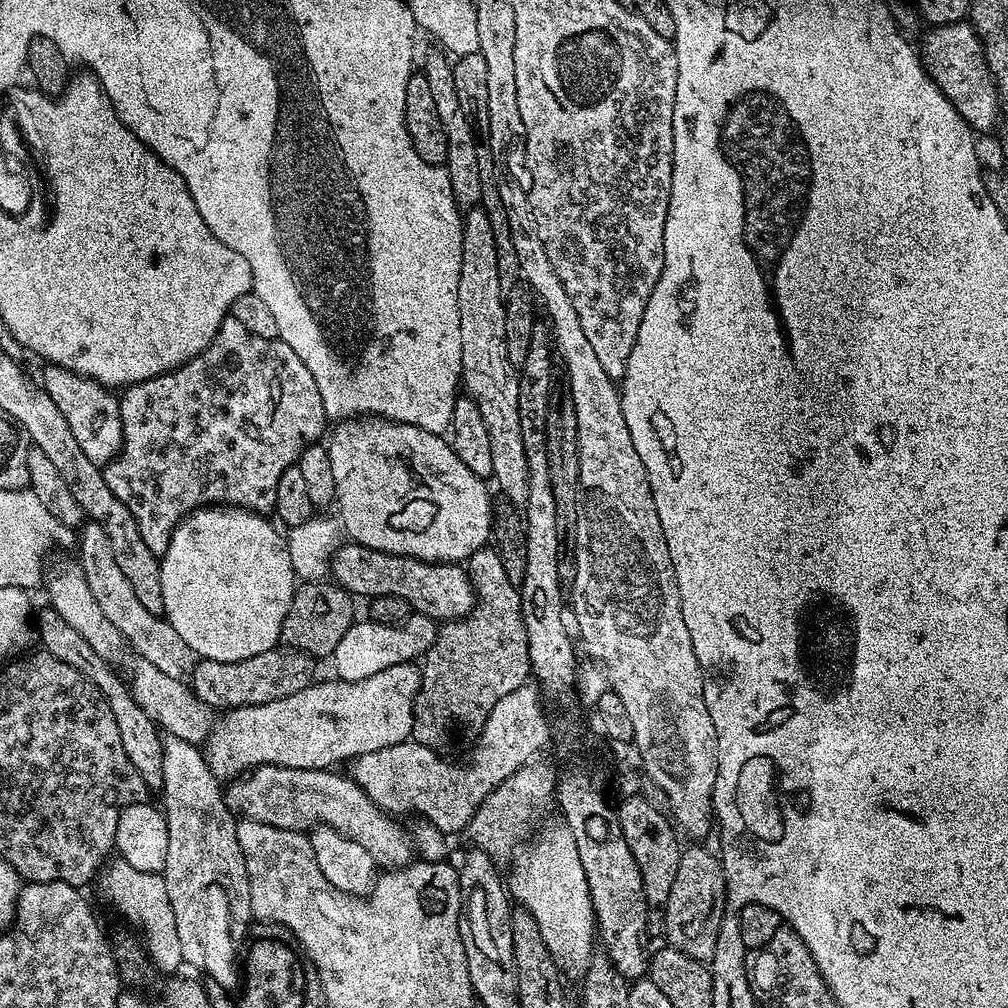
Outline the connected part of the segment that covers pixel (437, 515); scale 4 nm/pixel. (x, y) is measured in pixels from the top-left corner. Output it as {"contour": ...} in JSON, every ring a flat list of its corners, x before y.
{"contour":[[365,415,363,418,349,418,337,423,332,432,332,441,327,441,326,447,330,454,330,466,334,470,334,486,336,487,335,507,340,508,339,523,343,531,348,532,353,541,367,548,382,550,390,554,413,556,419,560,435,560,437,562,464,562,473,556,477,550,489,543,492,535,492,506,493,497,488,497,488,488,485,481,474,470,469,470,462,458,454,454,451,443,441,433,422,430,413,424,402,424,399,420,386,420,383,416]]}

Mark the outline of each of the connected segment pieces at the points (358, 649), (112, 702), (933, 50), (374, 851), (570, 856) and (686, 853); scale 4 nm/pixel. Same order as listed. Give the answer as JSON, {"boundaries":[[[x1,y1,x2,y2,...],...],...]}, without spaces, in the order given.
{"boundaries":[[[410,614,398,624,379,624,371,618,357,619,350,630,342,634,342,642,338,642,332,651,330,663,336,667,335,675,339,679,356,683,390,666,419,661,430,650,437,631,437,621,419,614]],[[44,606,41,612,39,609,34,620,34,628,38,633,38,640,44,643,41,644,43,651,74,666,74,670,78,670,86,679,94,682,94,686,98,686,98,690,106,698,106,702,118,722,118,734,122,738,122,750,126,750,126,758,130,758,130,762,134,762,134,770,138,770,138,774,142,774,142,782,146,782,146,786,150,790,162,789,162,746,164,745,162,732,140,709,138,702,132,697,129,685,125,681,123,684,112,673,113,665,109,661,103,660,98,654,94,654,94,646,90,646,90,642,86,642,86,638,82,638,82,634,78,634,78,630,74,630,66,622,66,618,62,618,62,614,58,614,52,607]],[[971,23,942,24,928,31,932,32,925,31,924,41,918,44,920,62,928,71,928,77,977,133,988,132,992,127,995,129,1002,101,996,90,996,81,988,69,984,47]],[[264,764,261,768,253,768,251,772,247,773,243,779,237,778,227,785,223,789,224,800,228,803,229,808,233,813,239,814,241,817,257,820,263,824,270,824,272,826,278,826,282,830,294,830,295,832,304,832,305,830,311,830,316,827,317,824,328,824,334,830,338,830,342,835,349,836,354,842,358,842,358,846,364,846,366,850,378,861,381,865,391,866,393,869,404,867,406,864,413,863,414,860,414,844,408,836,395,824,393,817,389,813,385,812,383,808,380,808,375,802,362,791,356,783,352,781,351,775,338,772,340,770,325,770,323,768,287,768,286,766,278,766,277,764]],[[559,827,546,829,525,852,515,853,516,865,506,884,511,899,534,914,542,942,546,942,546,950,550,950,556,967,565,973,583,974,594,955,596,913,592,910,586,870,582,870,582,858,578,858,578,846,574,846,574,838,567,827]],[[704,846,685,847,678,862,678,875,670,889,670,898,664,909,662,931,669,945,690,958,709,962,717,945,718,928,724,908,724,868,715,851,707,852]]]}

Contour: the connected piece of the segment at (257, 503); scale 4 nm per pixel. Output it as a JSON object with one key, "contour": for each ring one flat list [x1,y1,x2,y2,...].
{"contour":[[230,314,225,316,222,326,218,326,218,334,214,334,206,350,202,350,172,372,163,372,161,376,127,385,119,393,118,399,122,418,122,446,118,455,103,465,102,471,106,478,106,486,110,486,110,491,118,498,118,502,122,502,122,506,126,506,130,514,134,514,134,522,138,522,138,531,142,533,142,542,146,542,147,548,154,550,154,554,158,557,166,554,176,525,197,508,227,506,244,508,248,512,271,513,278,498,278,478,282,478,282,474,286,474,286,470,299,461,304,448,321,439,324,424,329,423,326,410,322,406,322,394,318,394,314,374,306,370,306,362,302,362,302,358,298,358,298,354,294,354,294,350,290,350,286,342,282,342,279,338,275,340,258,338,258,334,250,334,250,330,246,330,246,326,242,326,242,322,238,322,238,318]]}

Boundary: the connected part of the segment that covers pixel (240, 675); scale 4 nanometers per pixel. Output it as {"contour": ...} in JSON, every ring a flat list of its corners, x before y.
{"contour":[[286,648,263,651,238,662,218,662,217,659,199,659,190,677,190,687,201,704,216,710,227,710,242,705,260,705,289,697,307,687,312,678,311,657]]}

